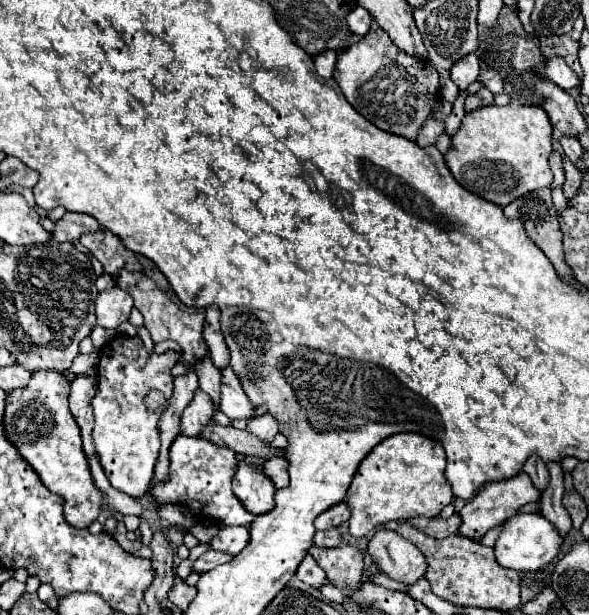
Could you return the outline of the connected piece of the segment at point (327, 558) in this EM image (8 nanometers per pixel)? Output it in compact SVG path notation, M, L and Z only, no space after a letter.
M339 546L339 548L309 548L309 554L327 574L327 580L335 588L339 588L345 598L351 598L349 590L355 590L361 580L365 552L357 546Z

